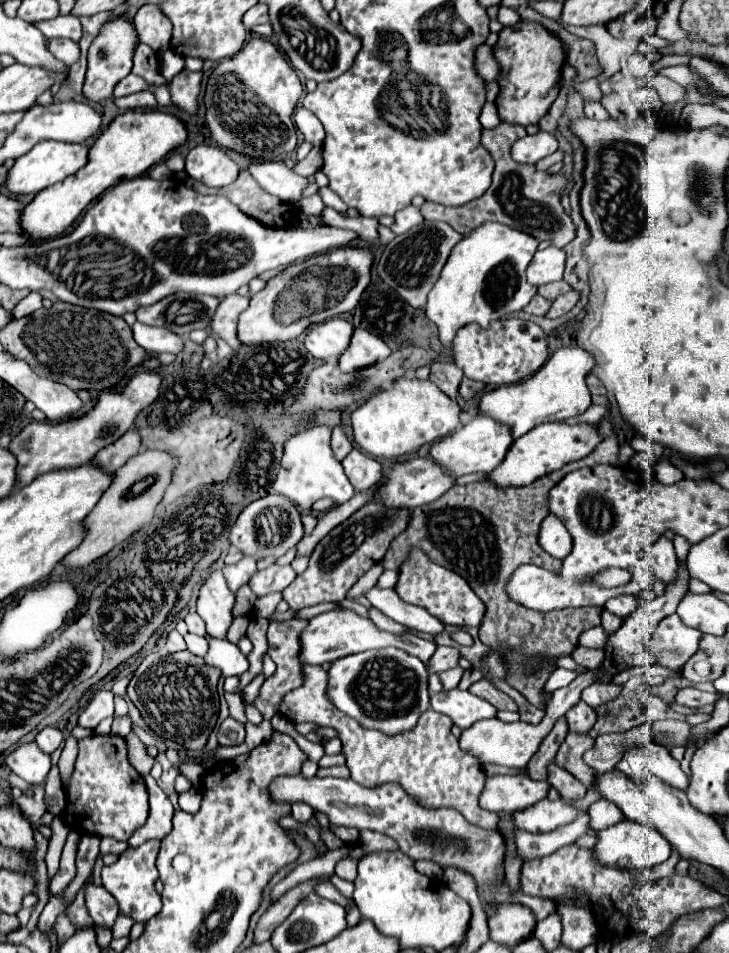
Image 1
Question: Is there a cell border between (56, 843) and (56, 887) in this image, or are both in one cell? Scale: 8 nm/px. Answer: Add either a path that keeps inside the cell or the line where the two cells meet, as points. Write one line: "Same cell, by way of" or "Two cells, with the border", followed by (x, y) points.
Two cells, with the border (51, 881), (53, 876), (59, 871), (61, 854), (67, 841), (67, 836), (71, 831)

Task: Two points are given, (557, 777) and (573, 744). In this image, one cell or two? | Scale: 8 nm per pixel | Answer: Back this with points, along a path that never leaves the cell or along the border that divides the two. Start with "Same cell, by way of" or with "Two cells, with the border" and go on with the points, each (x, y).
Two cells, with the border (554, 762), (557, 766), (570, 772), (588, 788)

